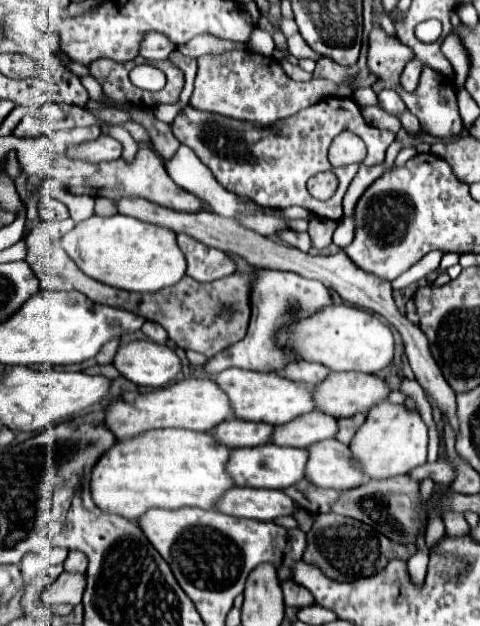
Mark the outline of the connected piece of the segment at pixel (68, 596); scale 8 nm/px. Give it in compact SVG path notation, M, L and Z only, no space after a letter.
M62 573L52 585L48 585L40 599L46 607L58 605L58 603L70 603L70 605L78 605L82 601L82 593L84 593L86 581L82 575L78 573Z

